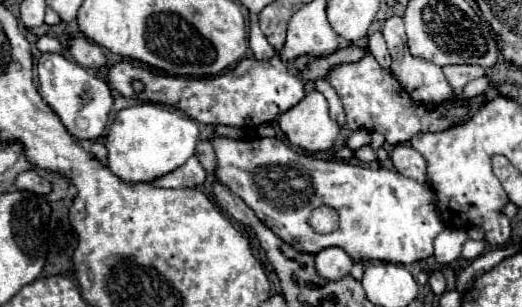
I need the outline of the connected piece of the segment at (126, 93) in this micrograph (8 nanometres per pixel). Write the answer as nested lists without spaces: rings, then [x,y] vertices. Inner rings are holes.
[[[273,57],[269,61],[241,59],[235,69],[207,79],[155,75],[137,63],[123,61],[109,67],[109,87],[119,91],[123,97],[141,99],[147,103],[163,103],[169,107],[173,105],[173,109],[183,111],[199,123],[233,127],[257,127],[261,123],[269,123],[305,97],[305,85],[301,77],[293,75],[279,57]],[[133,81],[141,81],[145,89],[137,93],[133,89]]]

